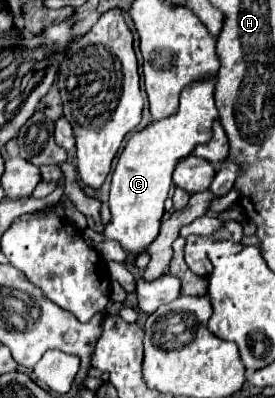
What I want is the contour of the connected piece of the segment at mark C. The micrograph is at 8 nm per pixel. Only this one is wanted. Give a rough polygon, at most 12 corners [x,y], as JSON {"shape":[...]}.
{"shape":[[216,77],[136,131],[112,173],[112,221],[82,233],[142,253],[180,159],[212,139]]}

